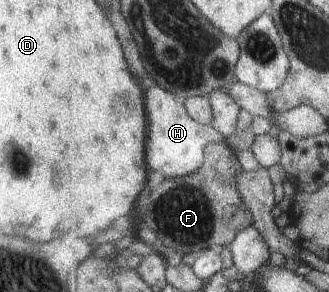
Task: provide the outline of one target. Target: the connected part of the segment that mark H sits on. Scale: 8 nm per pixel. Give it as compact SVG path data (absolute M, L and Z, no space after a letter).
M159 84L146 90L147 121L149 122L149 141L147 142L147 165L154 170L162 170L168 178L182 178L202 168L205 150L210 143L229 141L216 127L196 122L185 103Z

